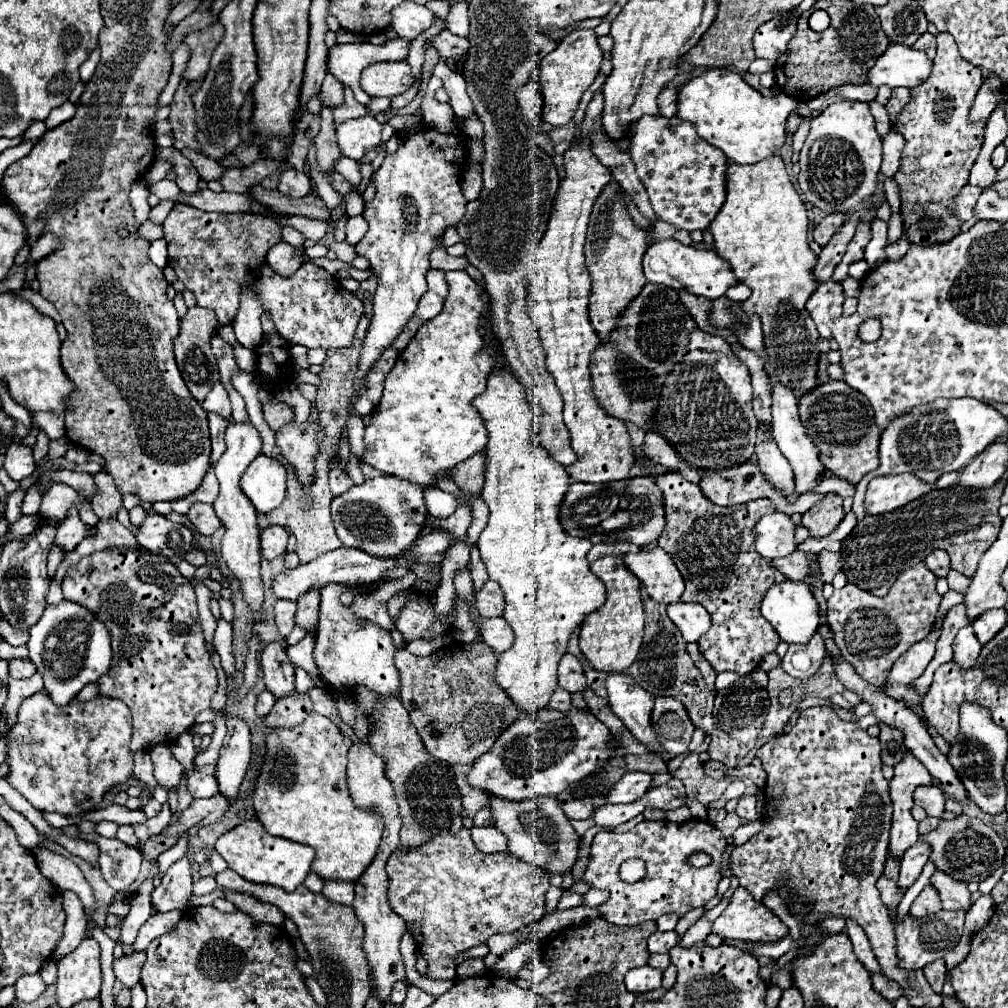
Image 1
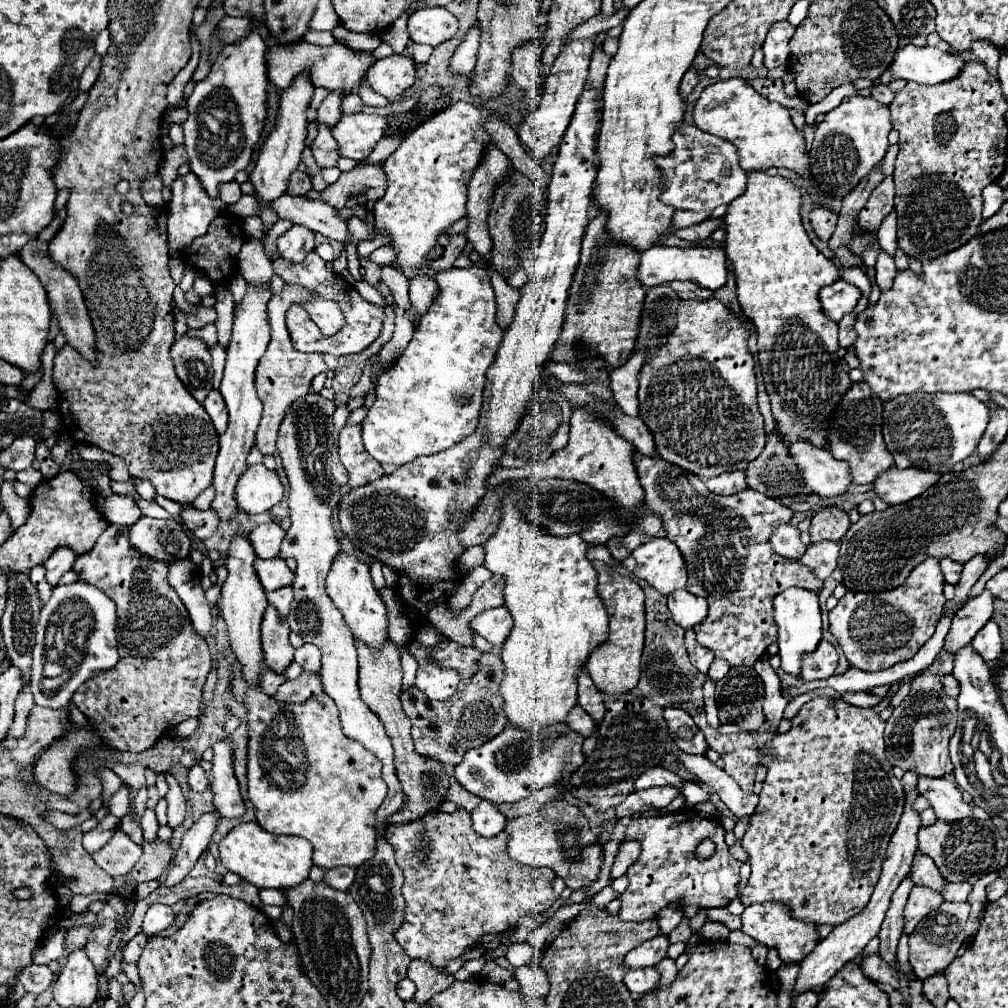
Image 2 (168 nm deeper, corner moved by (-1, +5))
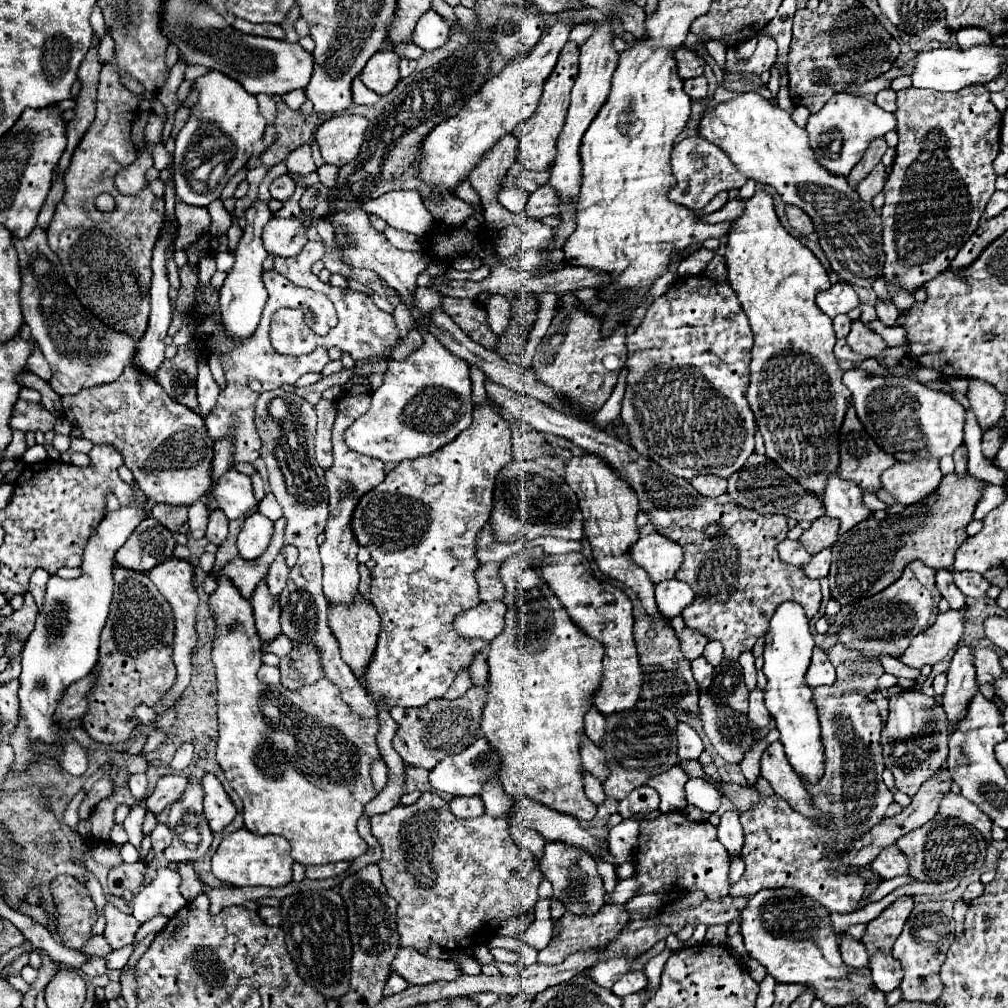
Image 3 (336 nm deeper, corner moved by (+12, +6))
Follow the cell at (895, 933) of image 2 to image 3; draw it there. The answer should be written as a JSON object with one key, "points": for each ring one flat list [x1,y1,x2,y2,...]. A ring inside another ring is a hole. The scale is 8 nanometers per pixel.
{"points":[[875,950,869,960,869,970,873,976,873,984,885,994,895,990,901,982,901,966,889,952]]}

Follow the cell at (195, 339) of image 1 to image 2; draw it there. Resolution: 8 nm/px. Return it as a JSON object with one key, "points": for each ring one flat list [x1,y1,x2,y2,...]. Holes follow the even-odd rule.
{"points":[[188,335,178,337,172,345,172,361,178,379,196,401,204,401,212,389,212,363,208,345]]}

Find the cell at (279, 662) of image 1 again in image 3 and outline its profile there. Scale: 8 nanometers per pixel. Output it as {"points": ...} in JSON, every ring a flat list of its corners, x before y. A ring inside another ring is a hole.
{"points":[[261,582,261,586,257,586,257,590,253,592,251,606,255,612,255,624,261,642,273,642,281,634,279,602,269,594,269,590,265,590,265,582]]}

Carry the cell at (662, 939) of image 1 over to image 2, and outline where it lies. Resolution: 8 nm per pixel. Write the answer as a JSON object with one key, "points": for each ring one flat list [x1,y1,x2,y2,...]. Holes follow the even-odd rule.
{"points":[[658,935,650,941,644,941,642,945,634,947,632,951,628,951,628,955,624,957,622,965,626,969,646,969,646,967,654,967,658,965,664,957,666,957,666,949,668,949,668,937,666,935]]}

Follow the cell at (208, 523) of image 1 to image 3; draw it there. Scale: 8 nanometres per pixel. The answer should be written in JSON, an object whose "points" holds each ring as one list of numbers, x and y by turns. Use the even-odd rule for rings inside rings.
{"points":[[155,504,151,508,153,518,157,518,165,528,179,534,189,534,187,524,187,506,171,506,171,504]]}

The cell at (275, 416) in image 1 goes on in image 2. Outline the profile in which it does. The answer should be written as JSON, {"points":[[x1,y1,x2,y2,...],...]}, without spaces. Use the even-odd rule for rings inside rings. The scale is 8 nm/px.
{"points":[[284,285,284,289,270,299,268,319,270,319,270,329,272,329,272,341,256,367,256,381,254,381,256,393,264,405,262,421,258,427,258,451,262,455,276,453,276,435,278,435,278,427,282,423,286,409,292,405,292,401,296,401,298,397,304,397,308,393,312,379,318,373,328,371,328,365,324,363,324,359,320,355,300,353,292,347,292,341,288,339,288,329,284,325,284,315,290,309,290,305,294,305,294,303,302,303,306,307,306,311,312,311,318,315,342,315,340,307,332,299,322,299,318,295,310,295,310,291,302,291,302,287,294,287,294,285],[316,367,318,367,318,373,316,373]]}

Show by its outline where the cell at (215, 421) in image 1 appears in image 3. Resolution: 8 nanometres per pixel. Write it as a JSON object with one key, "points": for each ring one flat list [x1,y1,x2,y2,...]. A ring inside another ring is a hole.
{"points":[[199,364,199,376,197,376,197,400,199,400,199,406,197,406,197,414,201,418,207,418,209,412,215,408,219,392,221,390,219,390,217,382,213,380,213,376,209,372,209,366]]}

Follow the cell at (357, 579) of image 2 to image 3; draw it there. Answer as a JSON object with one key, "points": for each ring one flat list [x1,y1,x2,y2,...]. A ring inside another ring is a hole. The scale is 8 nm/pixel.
{"points":[[341,394,337,398,337,420,333,426,333,466,331,470,325,472,325,480,327,480,327,490,329,490,329,520,325,526,325,542,319,548,321,554,321,562,323,562,323,592,327,596,327,600,331,604,345,604,351,606,357,598,359,598,359,572,357,572,357,540,353,538,351,532,351,514,355,504,359,502,359,498,371,490,373,486,377,486,383,478,383,462,375,460,375,458,365,458,361,454,353,454,353,450,349,450,345,446,343,440,343,432,347,430,347,426,351,426,361,414,367,412,369,408,369,394,365,396,345,396]]}

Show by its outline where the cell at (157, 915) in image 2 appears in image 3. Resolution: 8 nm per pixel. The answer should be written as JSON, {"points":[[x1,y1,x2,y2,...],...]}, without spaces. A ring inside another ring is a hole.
{"points":[[157,868,153,882,143,886,133,898,133,916,143,924,157,914,173,918,187,902,179,894,181,876,171,868]]}

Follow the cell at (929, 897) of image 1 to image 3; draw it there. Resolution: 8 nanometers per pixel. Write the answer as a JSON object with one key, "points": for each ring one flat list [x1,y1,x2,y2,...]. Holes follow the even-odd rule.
{"points":[[901,896,891,906,887,906,875,920,867,924,867,932,861,942,867,946,869,954,873,950,891,952,891,946,899,938,903,924,913,908,915,908,913,896]]}

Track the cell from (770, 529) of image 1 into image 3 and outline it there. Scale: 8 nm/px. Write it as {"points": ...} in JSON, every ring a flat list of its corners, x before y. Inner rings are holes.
{"points":[[781,540,777,544,777,552,779,552,779,558,787,564,795,564,795,566,803,566,805,562,809,562,809,552,803,550,803,546,799,542,793,542,793,540]]}

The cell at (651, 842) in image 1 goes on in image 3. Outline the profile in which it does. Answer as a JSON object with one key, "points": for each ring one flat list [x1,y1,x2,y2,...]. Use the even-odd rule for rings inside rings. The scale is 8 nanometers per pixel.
{"points":[[669,812,669,814,661,814,657,820,641,820,641,826,639,826,639,848,637,848,637,854,635,854,635,874,631,876,639,882,639,888,637,888,637,894,651,894,651,892,705,892,709,900,721,900,729,894,729,854,725,850,725,846,721,846,721,842,717,840,717,830,715,826,711,826,709,822,691,822,687,820,681,812]]}

